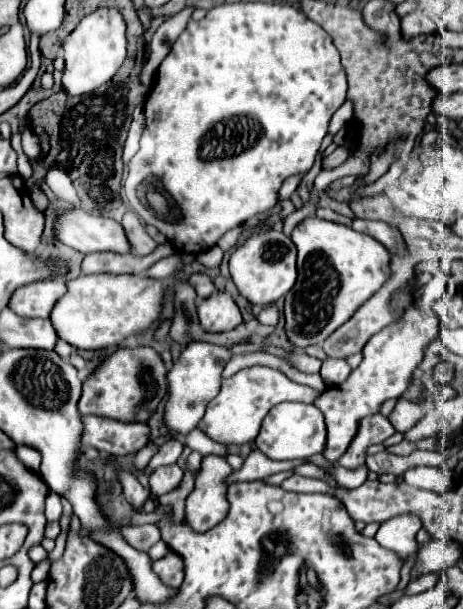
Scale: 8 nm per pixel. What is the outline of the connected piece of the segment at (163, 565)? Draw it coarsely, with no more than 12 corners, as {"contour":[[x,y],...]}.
{"contour":[[173,550],[153,570],[173,588],[183,582],[183,560]]}

